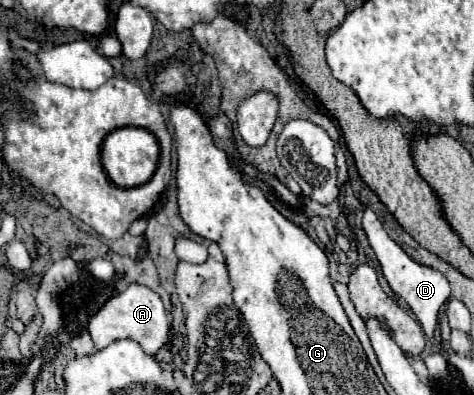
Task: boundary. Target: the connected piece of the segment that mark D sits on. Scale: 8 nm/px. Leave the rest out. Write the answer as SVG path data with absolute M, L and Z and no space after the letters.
M365 210L365 212L363 212L363 230L365 230L367 238L369 238L371 248L375 250L375 254L377 254L377 258L379 258L379 262L381 262L383 276L385 276L385 280L389 282L391 290L407 302L407 306L411 308L411 312L415 314L415 318L421 322L423 332L425 332L425 334L429 336L429 340L435 344L435 340L433 340L433 330L435 330L435 326L437 326L439 310L441 310L441 306L447 302L449 292L451 292L447 278L445 278L439 270L415 262L397 242L393 242L393 240L389 238L389 234L385 232L383 224L379 222L379 218L375 216L373 210Z

